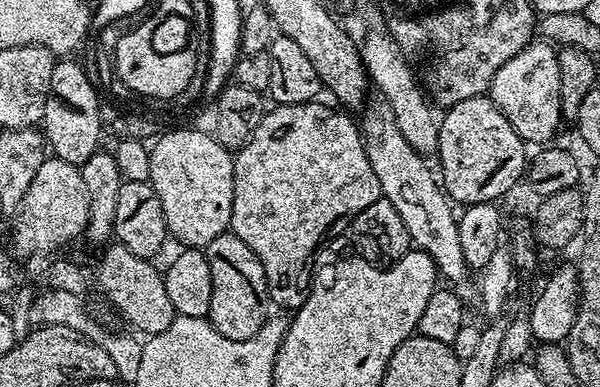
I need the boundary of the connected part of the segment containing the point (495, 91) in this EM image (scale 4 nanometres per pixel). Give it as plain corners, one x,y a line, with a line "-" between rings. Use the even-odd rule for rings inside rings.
542,39
526,45
493,75
489,96
523,142
531,144
532,141
535,147
554,142
551,140
559,124
565,121
561,111
561,71
556,46

